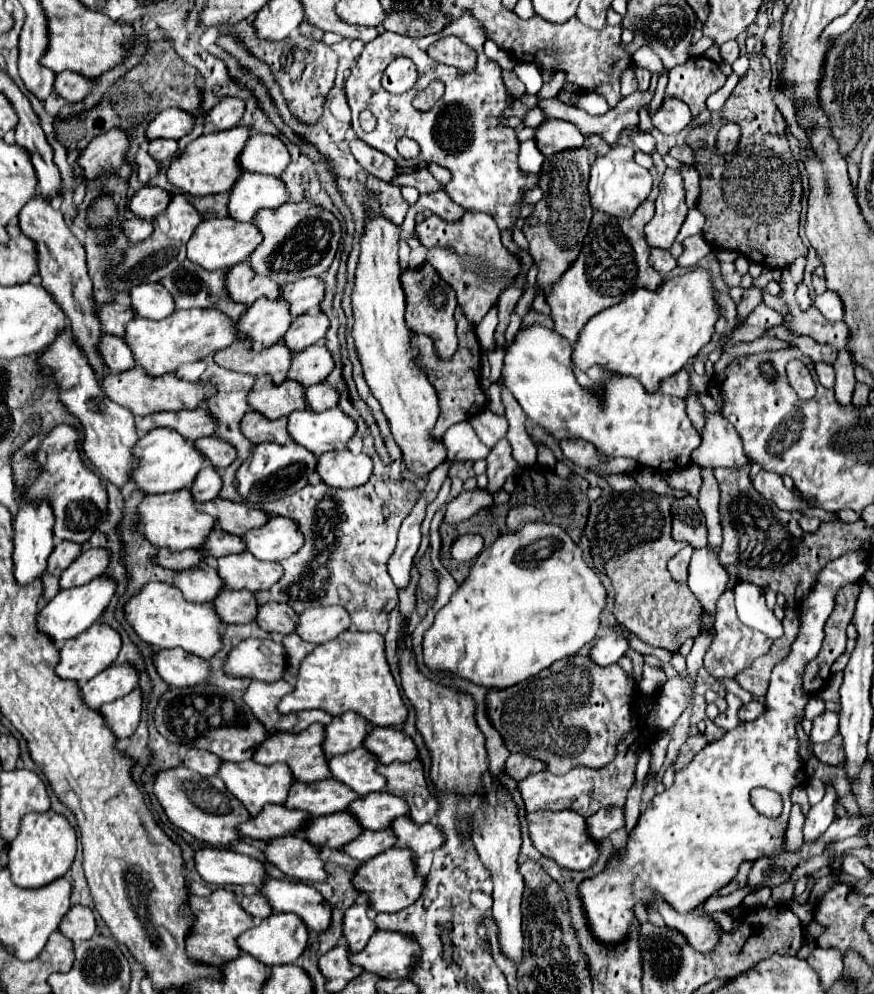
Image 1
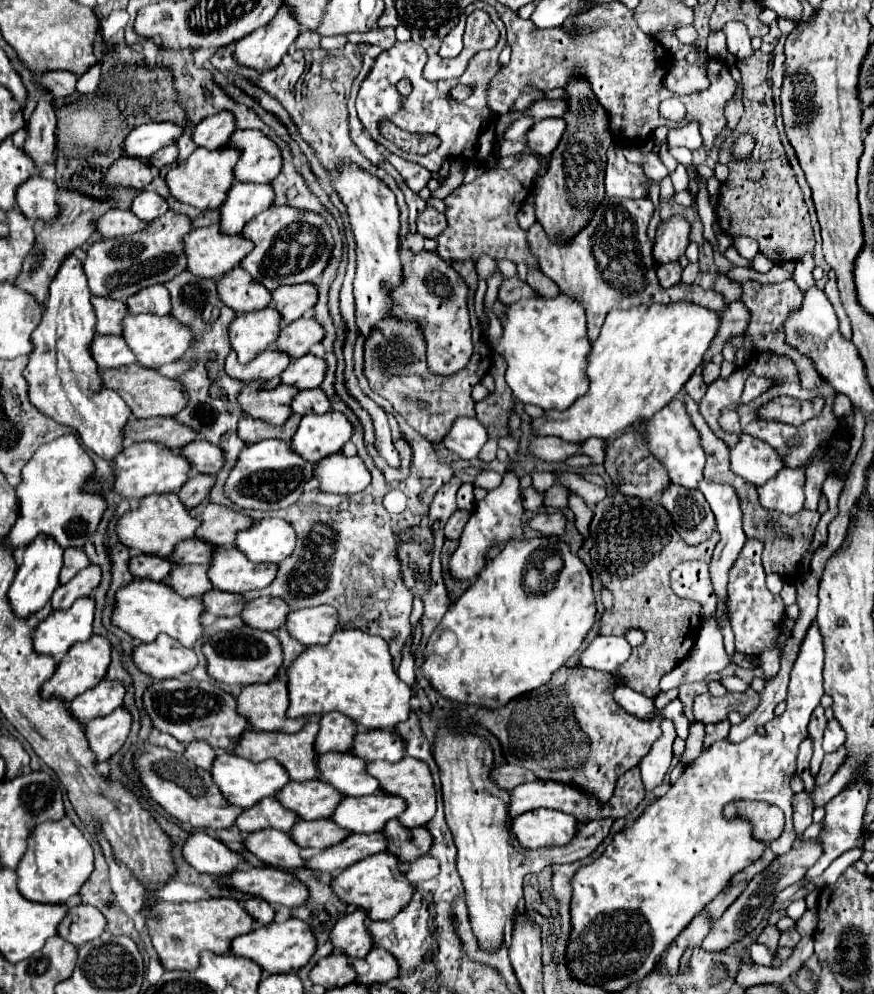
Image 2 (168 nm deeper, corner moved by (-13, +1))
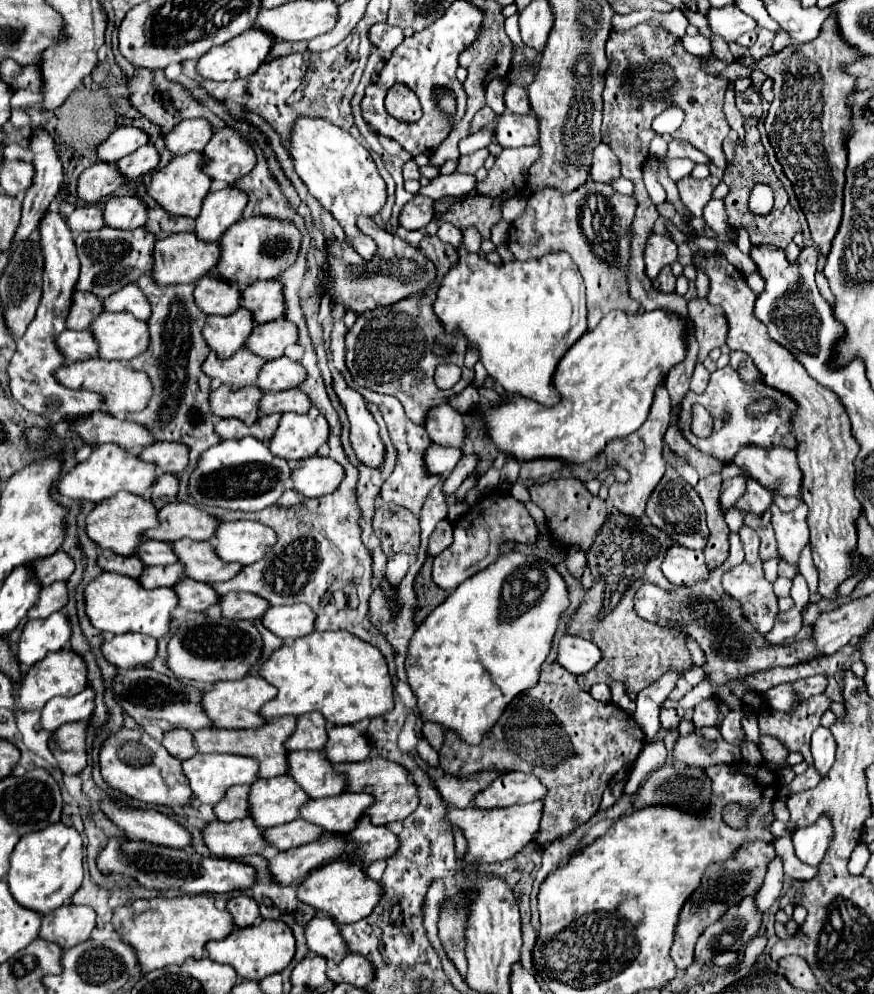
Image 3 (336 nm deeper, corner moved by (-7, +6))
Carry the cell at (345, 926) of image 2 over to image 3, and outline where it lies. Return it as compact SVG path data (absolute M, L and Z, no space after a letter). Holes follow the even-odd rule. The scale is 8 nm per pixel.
M318 915L306 925L306 945L312 953L324 957L326 961L338 963L340 959L346 957L348 949L344 949L344 941L340 941L338 925L326 917Z

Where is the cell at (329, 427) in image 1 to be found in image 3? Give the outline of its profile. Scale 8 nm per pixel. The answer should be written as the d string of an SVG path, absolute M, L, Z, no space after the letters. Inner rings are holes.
M284 413L272 441L268 443L268 449L272 455L286 459L288 463L296 463L304 457L316 455L318 447L326 443L328 435L330 429L322 415L310 419L308 415Z

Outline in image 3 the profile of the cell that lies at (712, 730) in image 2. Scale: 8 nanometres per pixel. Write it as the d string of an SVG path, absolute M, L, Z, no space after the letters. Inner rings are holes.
M704 699L702 703L698 703L698 705L694 707L694 717L692 717L692 721L694 721L696 727L698 727L698 725L716 725L716 713L718 713L716 703L714 703L712 699Z

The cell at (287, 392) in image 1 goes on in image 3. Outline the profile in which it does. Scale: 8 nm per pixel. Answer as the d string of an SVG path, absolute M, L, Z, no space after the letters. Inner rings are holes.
M220 385L208 397L212 413L216 417L234 417L246 425L252 425L260 415L256 413L256 401L260 401L262 393L256 387L244 387L238 391L230 391L230 385Z

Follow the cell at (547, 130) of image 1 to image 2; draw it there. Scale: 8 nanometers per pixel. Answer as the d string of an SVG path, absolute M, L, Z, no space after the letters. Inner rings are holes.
M542 118L526 134L528 148L548 158L556 150L564 130L566 130L564 118Z

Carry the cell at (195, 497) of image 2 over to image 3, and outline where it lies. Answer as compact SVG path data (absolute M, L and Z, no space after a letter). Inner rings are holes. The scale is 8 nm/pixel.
M162 473L156 477L152 489L150 489L150 501L154 503L154 507L164 507L166 503L172 503L178 491L178 479L170 473Z

